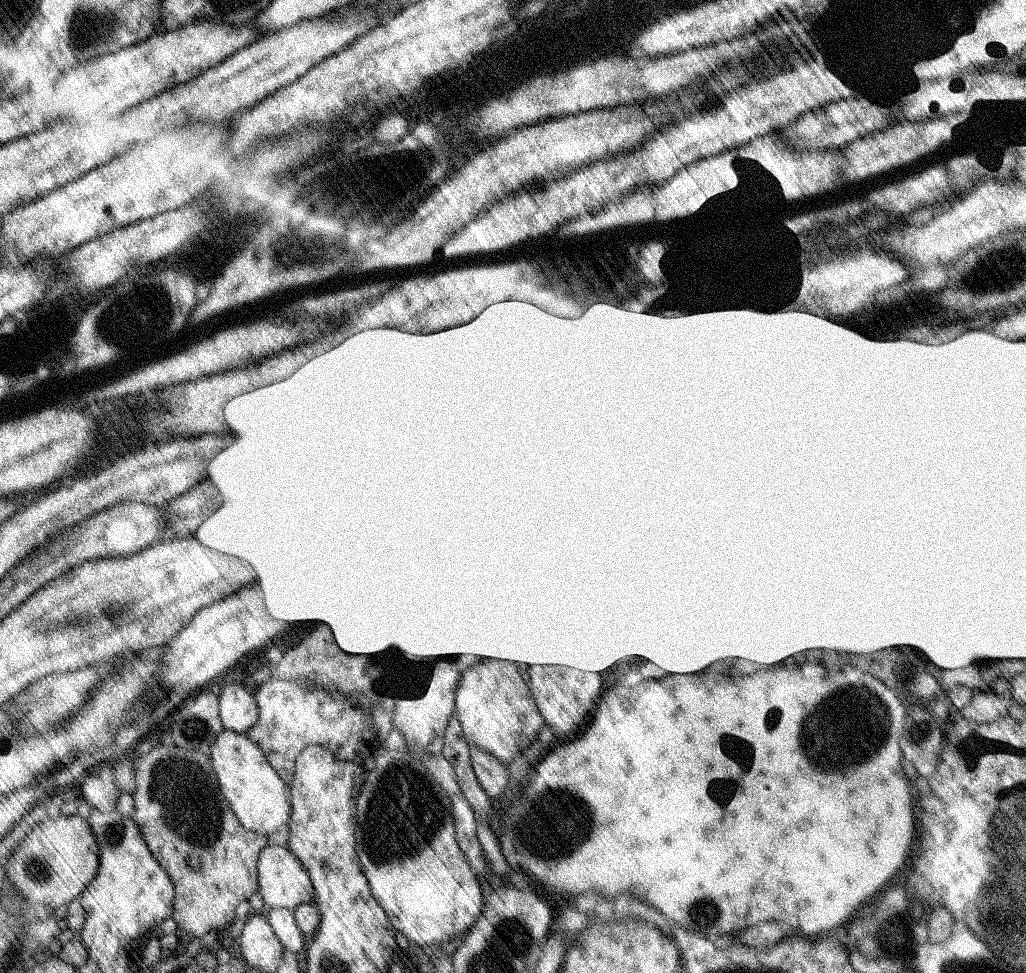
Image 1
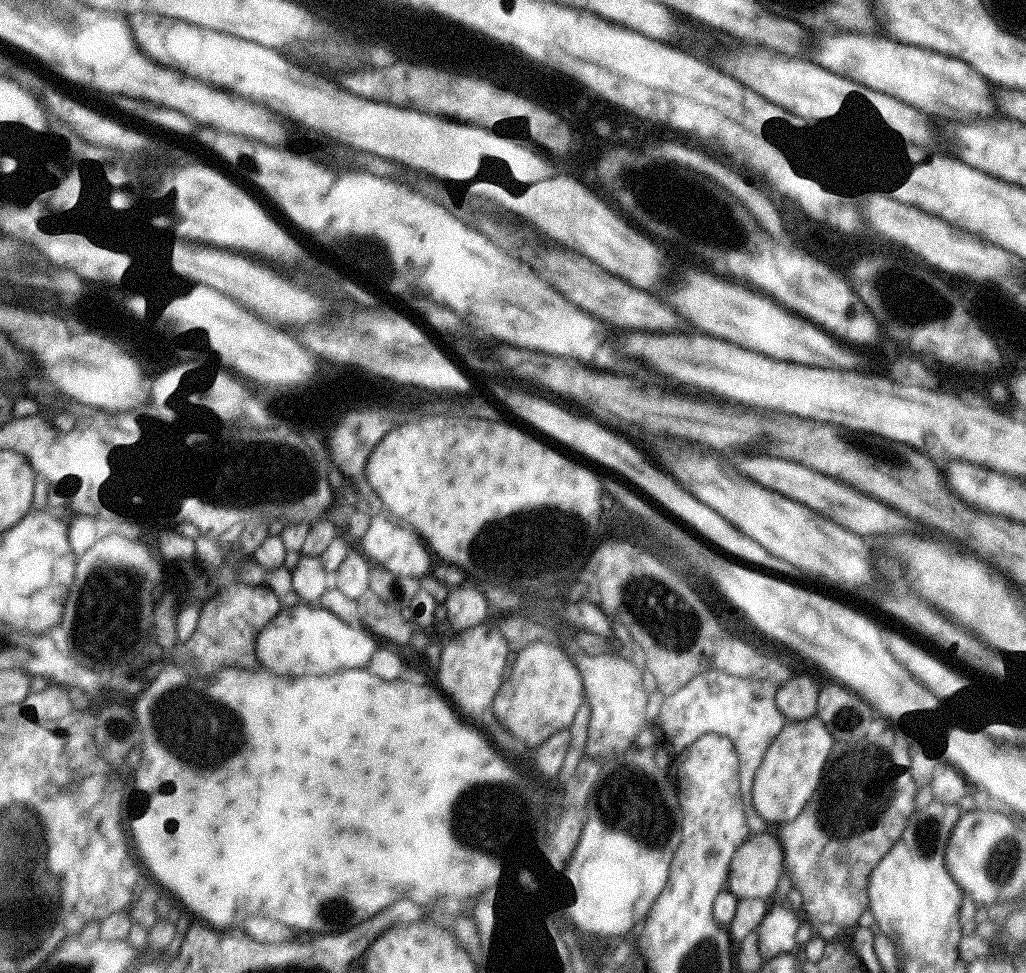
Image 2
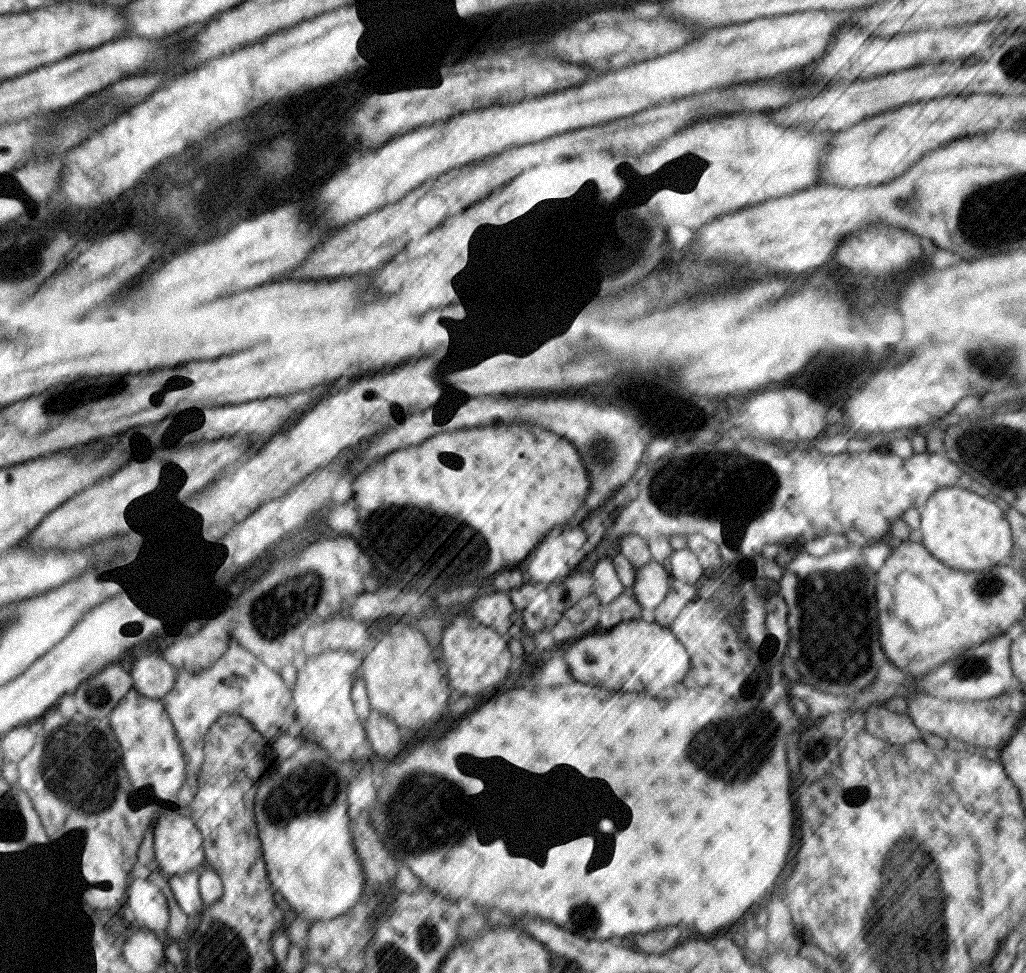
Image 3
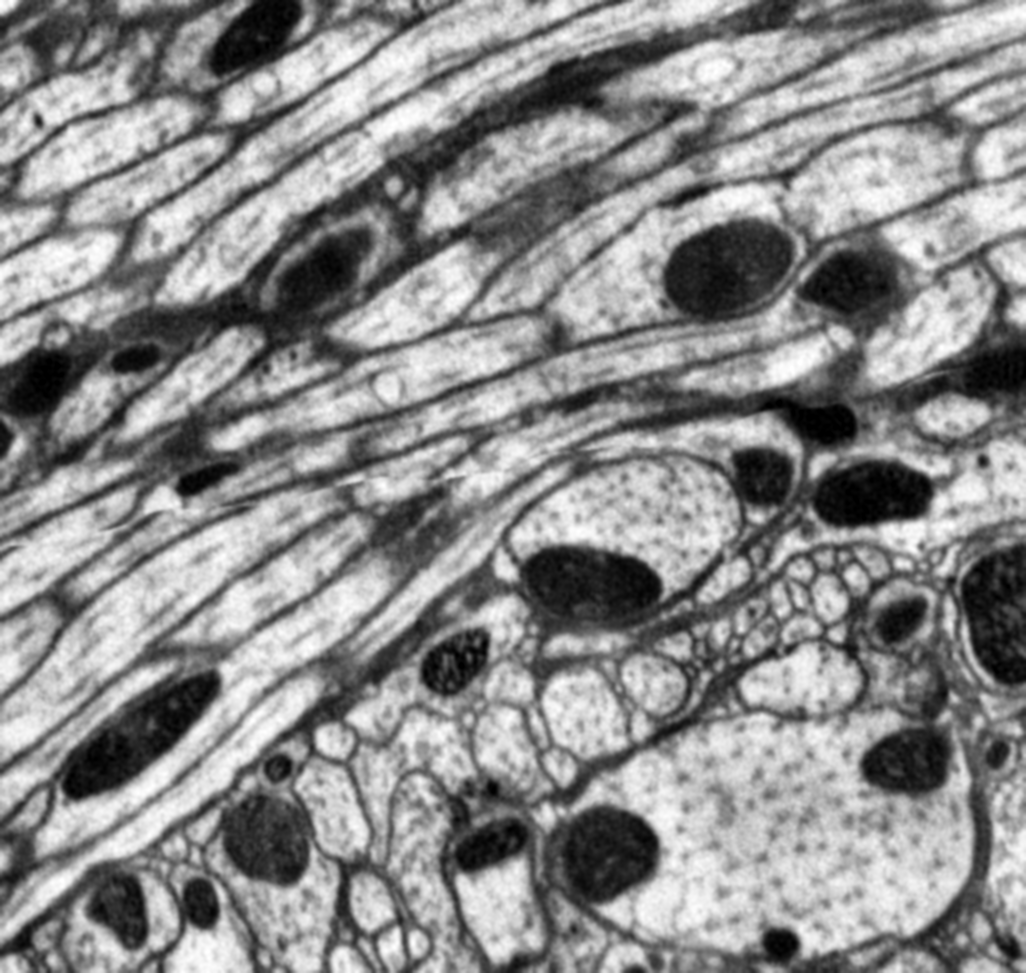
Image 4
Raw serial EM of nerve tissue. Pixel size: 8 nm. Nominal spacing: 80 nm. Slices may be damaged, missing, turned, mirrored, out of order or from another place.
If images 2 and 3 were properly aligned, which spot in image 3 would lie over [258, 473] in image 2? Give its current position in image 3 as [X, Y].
[702, 490]

